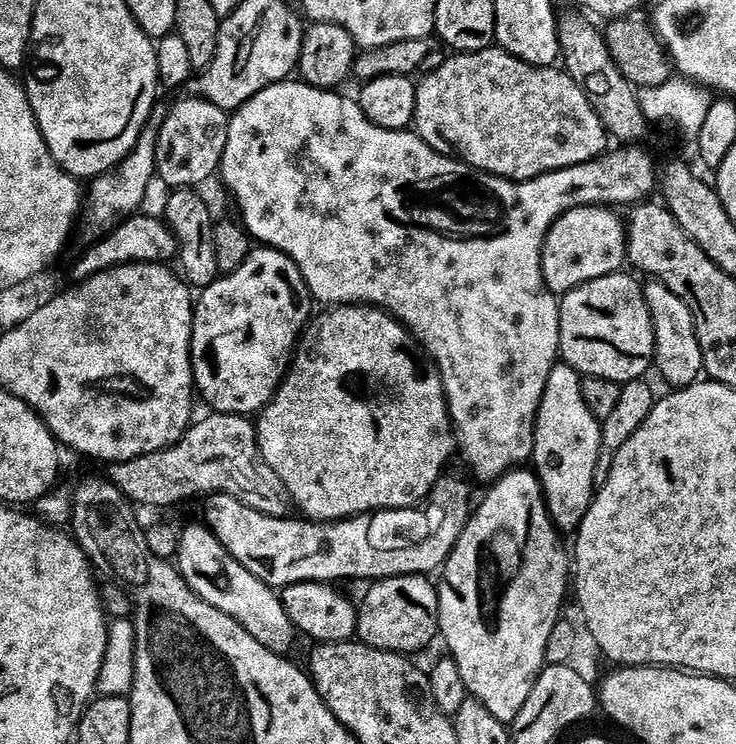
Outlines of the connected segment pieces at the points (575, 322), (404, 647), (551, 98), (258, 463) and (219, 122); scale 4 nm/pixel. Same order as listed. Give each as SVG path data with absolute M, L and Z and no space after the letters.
M623 271L586 282L560 300L560 355L581 377L606 378L618 385L644 380L656 359L656 330L641 281Z
M427 575L395 576L371 585L368 597L358 608L356 631L359 639L384 652L420 652L440 631L440 594Z
M499 46L449 57L424 81L419 81L416 91L414 131L435 152L441 152L443 156L457 156L465 164L483 172L521 181L597 160L609 151L610 137L604 124L588 101L588 95L573 82L567 71L556 66L539 68L527 64Z
M208 414L205 420L197 419L188 433L177 444L163 448L161 452L151 452L133 460L121 460L111 465L110 479L118 486L122 495L127 496L133 505L145 504L148 508L168 508L182 500L192 500L195 496L233 496L246 506L258 510L262 514L287 517L294 505L286 486L270 470L268 463L262 458L260 444L256 441L257 425L247 416L230 416L227 414Z
M183 98L172 109L167 109L164 123L160 125L160 137L156 143L156 171L159 183L169 184L172 190L192 190L196 184L204 184L213 175L219 173L220 163L228 141L229 113L223 112L208 100Z

